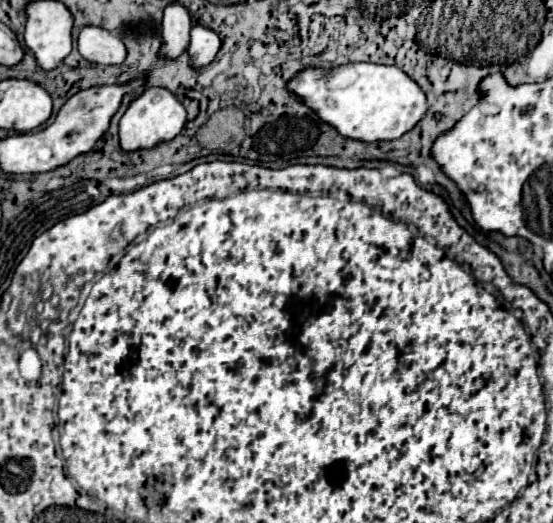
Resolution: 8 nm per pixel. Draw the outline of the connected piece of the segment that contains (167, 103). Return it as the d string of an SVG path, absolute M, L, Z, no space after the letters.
M146 88L142 96L130 102L126 114L120 120L120 146L126 152L134 150L150 150L162 142L170 142L176 138L186 124L186 110L176 100L174 94L170 94L164 88Z

